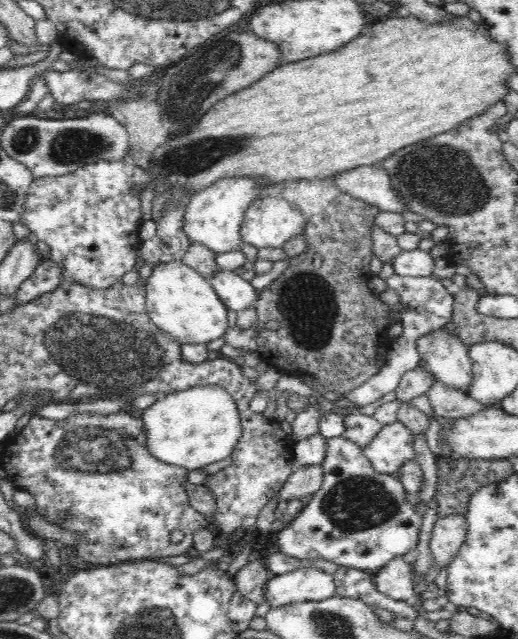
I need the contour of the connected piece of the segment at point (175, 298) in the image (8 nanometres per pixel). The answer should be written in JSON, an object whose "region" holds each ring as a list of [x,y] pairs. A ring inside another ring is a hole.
{"region":[[[182,260],[158,263],[144,284],[146,310],[160,330],[182,344],[208,344],[228,331],[228,309],[210,282]]]}

